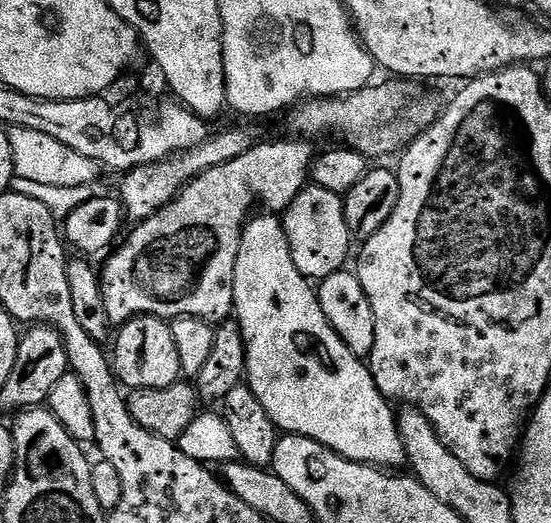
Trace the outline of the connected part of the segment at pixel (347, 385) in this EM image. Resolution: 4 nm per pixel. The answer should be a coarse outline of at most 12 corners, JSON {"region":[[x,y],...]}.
{"region":[[282,220],[243,226],[233,313],[284,434],[403,465],[396,410]]}

